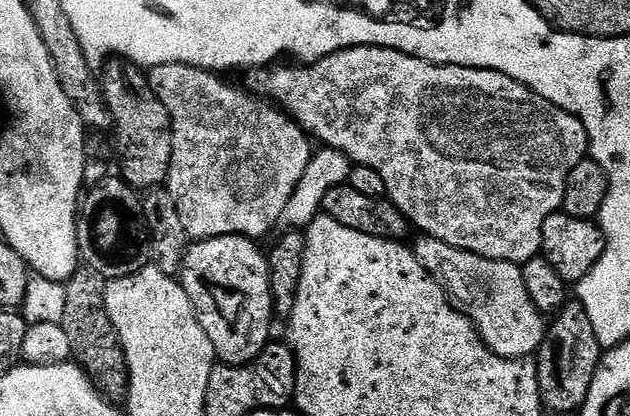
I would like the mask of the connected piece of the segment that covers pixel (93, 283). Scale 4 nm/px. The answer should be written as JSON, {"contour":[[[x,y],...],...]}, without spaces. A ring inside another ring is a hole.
{"contour":[[[87,268],[77,269],[65,283],[65,294],[64,315],[59,324],[69,339],[71,359],[83,368],[101,394],[110,400],[121,399],[127,393],[127,366],[106,312],[103,281]]]}

